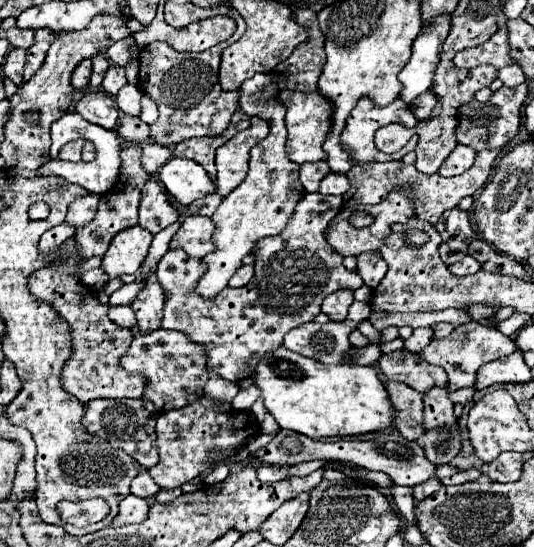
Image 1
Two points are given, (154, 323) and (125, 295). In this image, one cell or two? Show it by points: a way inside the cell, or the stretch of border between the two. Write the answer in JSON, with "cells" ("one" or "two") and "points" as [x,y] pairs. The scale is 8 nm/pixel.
{"cells":"two","points":[[130,305],[133,303],[133,300],[135,300],[136,295],[139,294],[142,282]]}

